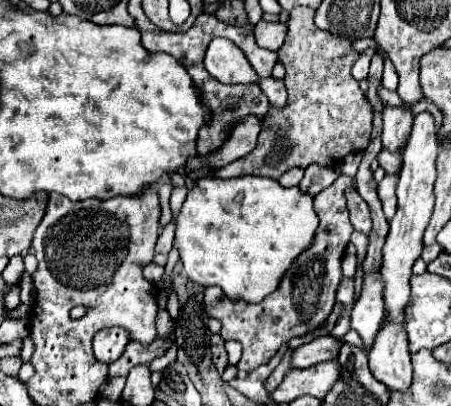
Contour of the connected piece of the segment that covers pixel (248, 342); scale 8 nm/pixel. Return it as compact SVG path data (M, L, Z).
M342 174L332 186L314 196L314 210L320 218L314 242L310 244L310 250L304 250L294 260L294 264L290 264L290 270L286 270L278 290L270 294L270 298L264 298L260 304L230 302L230 298L222 294L222 288L206 288L204 306L210 318L218 318L222 322L220 336L224 340L238 340L244 348L242 358L236 364L238 370L250 372L262 364L268 364L268 360L280 350L282 344L322 328L328 320L336 304L336 290L342 282L342 256L350 242L350 234L354 232L348 220L348 208L344 198L344 190L350 184L354 184L354 180Z

